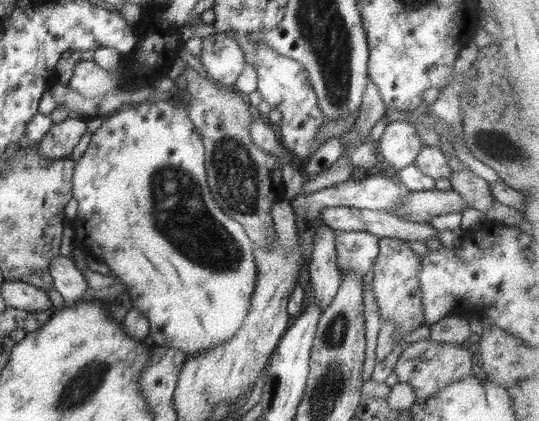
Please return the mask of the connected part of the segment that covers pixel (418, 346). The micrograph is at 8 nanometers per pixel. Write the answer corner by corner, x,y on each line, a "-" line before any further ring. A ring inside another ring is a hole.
419,340
407,345
396,363
395,371
399,382
414,387
417,402
424,403
442,387
450,386
462,377
474,376
471,360
474,348
462,344
441,343
433,340

